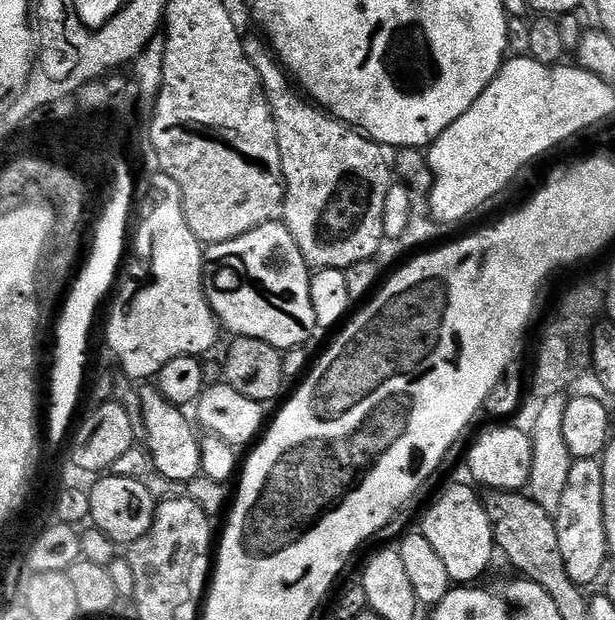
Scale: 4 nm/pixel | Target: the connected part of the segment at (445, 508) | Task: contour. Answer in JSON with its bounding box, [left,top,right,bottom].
[420,485,496,583]

